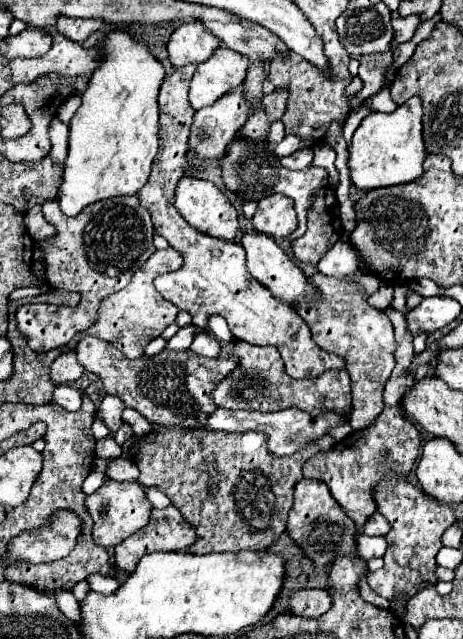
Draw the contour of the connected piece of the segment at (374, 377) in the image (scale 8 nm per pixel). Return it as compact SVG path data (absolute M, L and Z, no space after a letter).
M315 272L311 282L319 290L319 300L315 298L311 302L301 302L295 306L295 310L309 324L315 344L345 360L345 368L351 376L353 398L349 424L353 430L363 430L381 414L384 387L395 368L395 338L391 320L383 310L367 304L367 294L357 284L345 286L345 278L329 278Z

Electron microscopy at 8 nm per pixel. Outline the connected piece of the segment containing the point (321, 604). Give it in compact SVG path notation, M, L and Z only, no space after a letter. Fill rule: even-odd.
M299 590L291 596L291 612L303 618L319 618L331 608L327 590Z

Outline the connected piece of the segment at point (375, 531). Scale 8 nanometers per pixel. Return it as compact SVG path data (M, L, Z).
M375 512L375 514L367 520L367 526L363 528L363 534L367 534L367 536L387 536L389 530L391 530L391 524L383 518L383 514Z

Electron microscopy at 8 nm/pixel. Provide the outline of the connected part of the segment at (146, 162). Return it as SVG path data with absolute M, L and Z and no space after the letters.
M119 28L105 36L103 50L107 50L107 62L103 62L103 66L99 66L99 70L91 76L89 88L81 96L83 104L69 122L69 154L63 164L63 182L59 184L57 194L57 202L65 216L77 216L89 204L105 198L137 194L147 182L153 158L159 150L157 94L165 78L165 68L143 42L135 42L131 34Z

